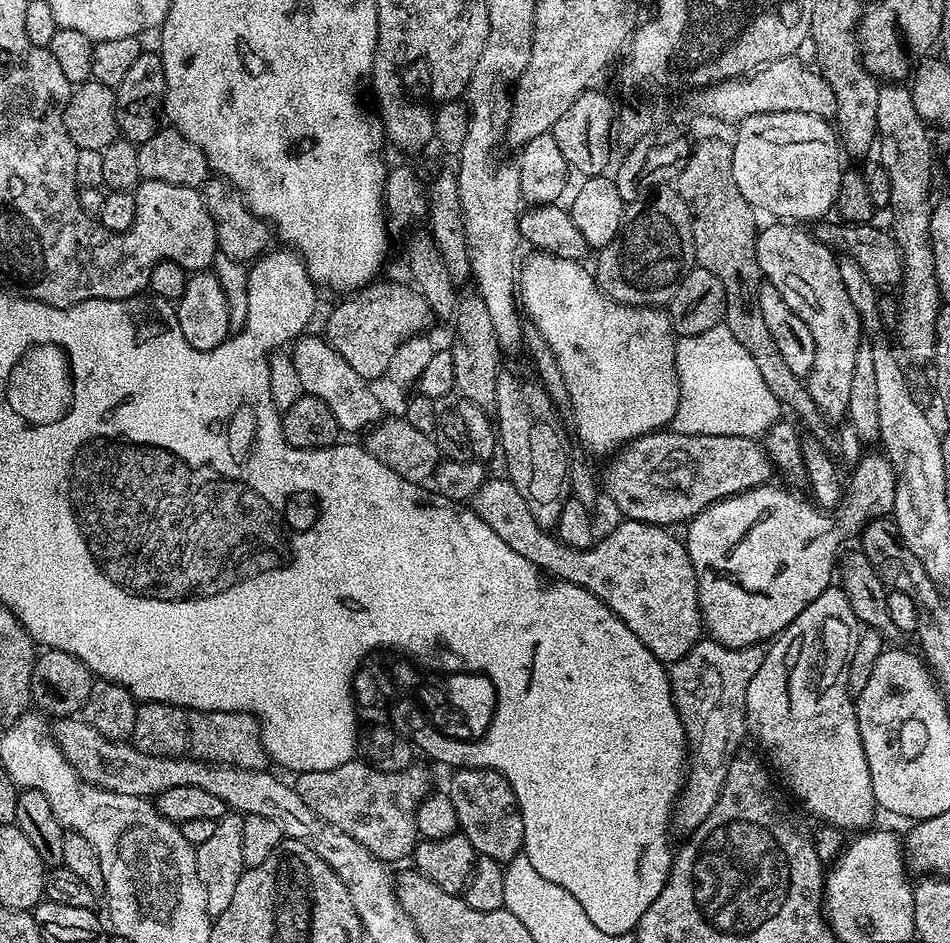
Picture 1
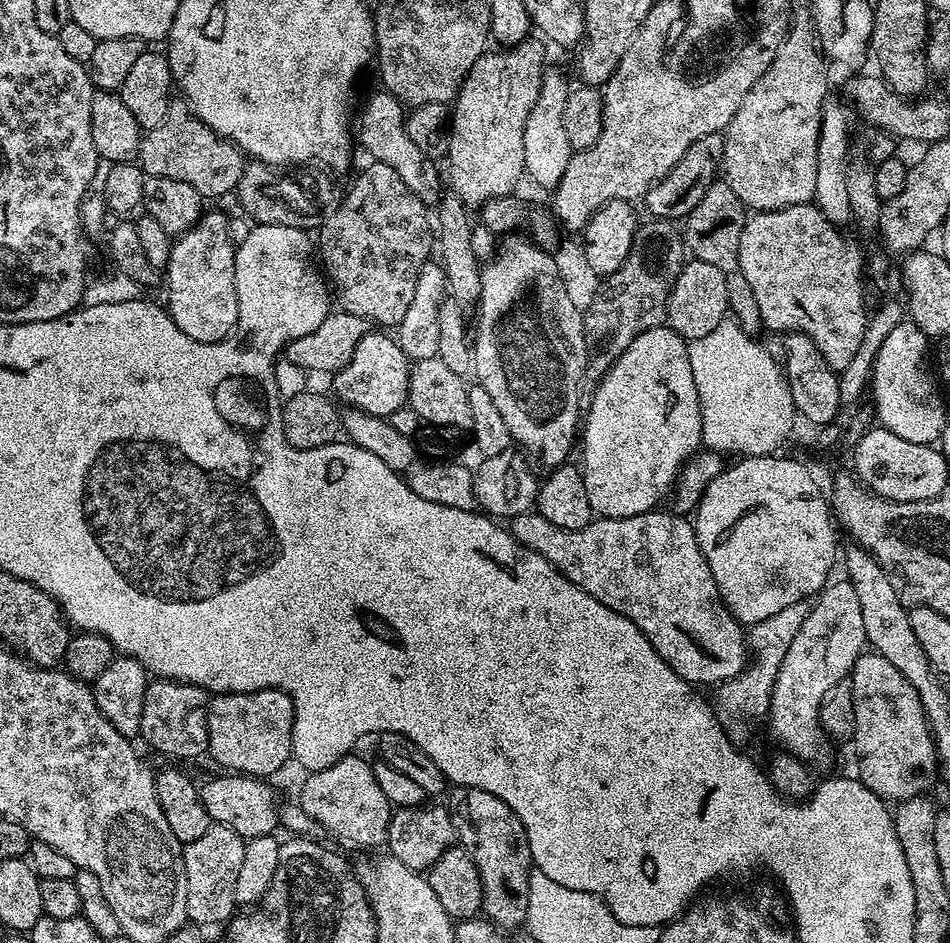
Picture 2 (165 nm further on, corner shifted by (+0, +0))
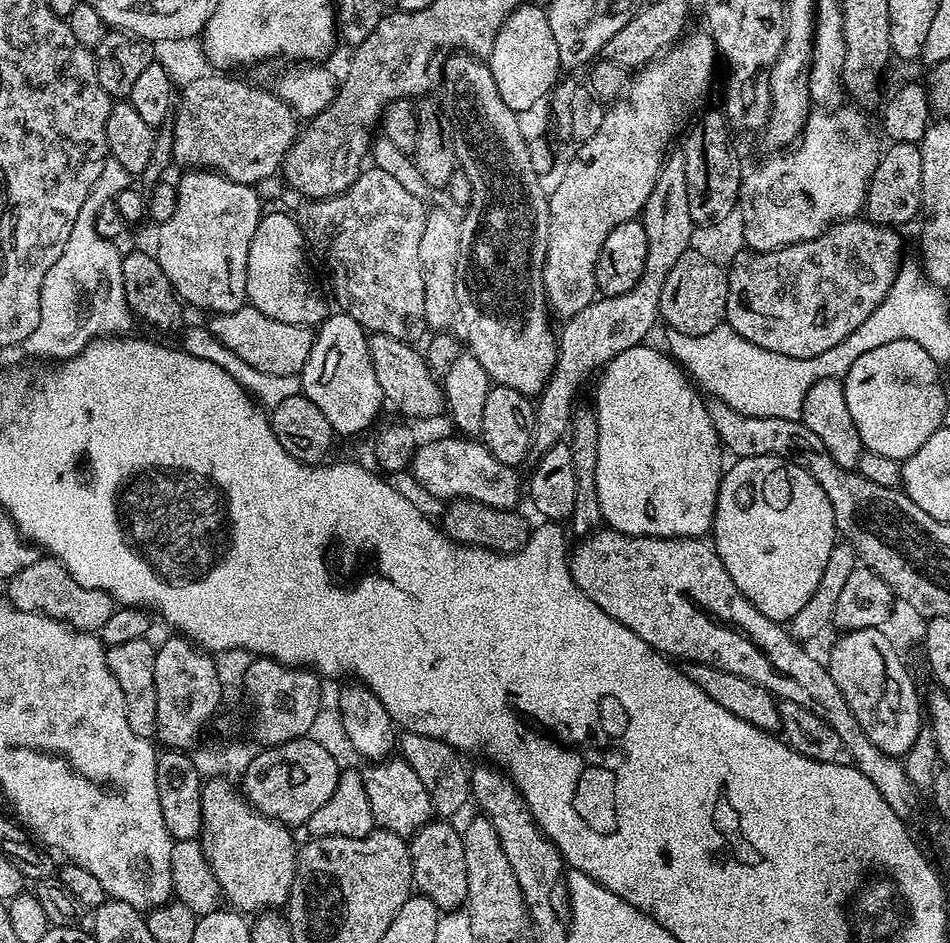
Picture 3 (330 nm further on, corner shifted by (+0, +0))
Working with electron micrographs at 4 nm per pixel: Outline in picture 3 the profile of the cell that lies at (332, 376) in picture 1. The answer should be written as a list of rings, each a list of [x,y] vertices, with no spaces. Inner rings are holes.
[[[459,435],[444,436],[441,440],[421,443],[412,455],[410,473],[432,496],[443,502],[473,500],[495,508],[515,509],[516,499],[522,496],[522,484],[516,478],[517,469],[511,464],[498,462],[483,442]]]

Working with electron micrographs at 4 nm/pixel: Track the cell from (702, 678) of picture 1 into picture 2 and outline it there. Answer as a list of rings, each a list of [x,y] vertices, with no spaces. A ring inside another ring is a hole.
[[[811,599],[799,600],[794,602],[794,606],[786,606],[786,610],[778,610],[778,614],[770,614],[770,618],[747,629],[748,650],[752,655],[750,663],[743,672],[739,672],[732,680],[724,681],[715,689],[714,711],[733,744],[744,746],[747,742],[748,735],[752,732],[752,716],[767,717],[768,702],[778,678],[778,670],[782,666],[782,658],[786,658],[786,650],[790,650],[794,634],[802,630],[802,622],[806,622],[812,605]]]

